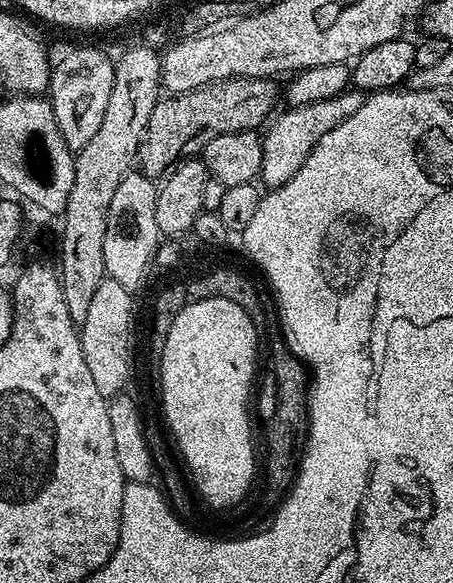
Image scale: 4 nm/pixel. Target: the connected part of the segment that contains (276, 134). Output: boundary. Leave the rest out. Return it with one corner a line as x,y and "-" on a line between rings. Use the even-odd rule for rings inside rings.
350,88
331,100
323,100
306,106
295,106
286,109
286,114
279,115
278,113
268,123
269,131
264,131
261,139
260,181
265,181
266,187
276,188
285,184
287,180
291,180
291,176
299,172
299,168
303,166
303,160
307,160
311,148
315,148
320,138
327,136
331,128
343,124
347,116
355,116
355,112
359,112
365,100
366,95
362,91

